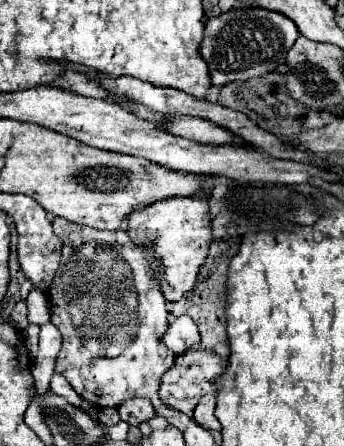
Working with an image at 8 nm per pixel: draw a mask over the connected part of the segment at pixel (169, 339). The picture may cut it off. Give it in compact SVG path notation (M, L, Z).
M180 315L176 319L172 319L168 323L168 329L162 337L162 341L176 353L184 353L186 349L190 349L194 343L200 341L200 333L198 333L198 325L194 323L194 319L190 315Z

